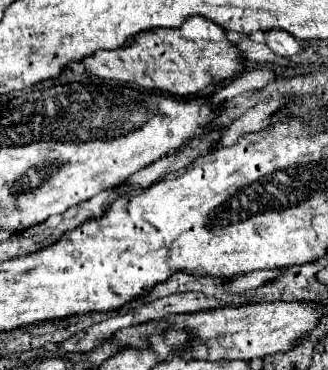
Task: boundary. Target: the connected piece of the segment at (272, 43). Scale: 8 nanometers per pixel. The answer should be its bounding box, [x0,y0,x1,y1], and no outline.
[265,31,303,57]

